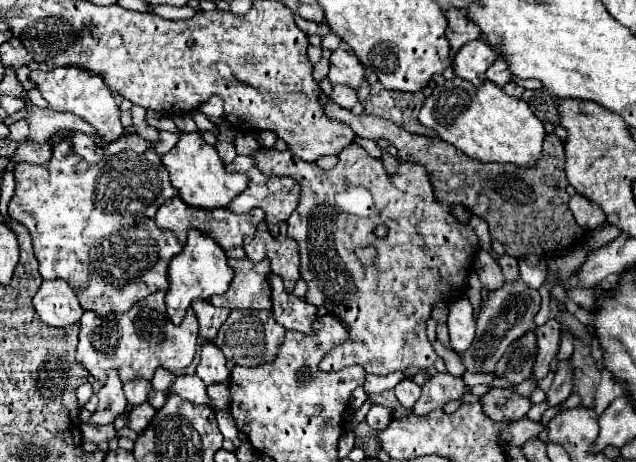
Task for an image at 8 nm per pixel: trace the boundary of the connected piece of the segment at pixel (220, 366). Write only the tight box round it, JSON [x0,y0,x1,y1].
[197,341,229,385]

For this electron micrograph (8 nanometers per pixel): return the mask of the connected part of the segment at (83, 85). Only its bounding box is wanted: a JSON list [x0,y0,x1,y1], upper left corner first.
[29,67,123,143]

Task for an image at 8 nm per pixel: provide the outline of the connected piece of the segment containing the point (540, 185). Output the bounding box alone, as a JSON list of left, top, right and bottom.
[319,91,585,259]

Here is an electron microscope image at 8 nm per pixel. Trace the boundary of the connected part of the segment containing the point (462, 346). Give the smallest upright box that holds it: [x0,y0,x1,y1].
[447,297,475,353]

